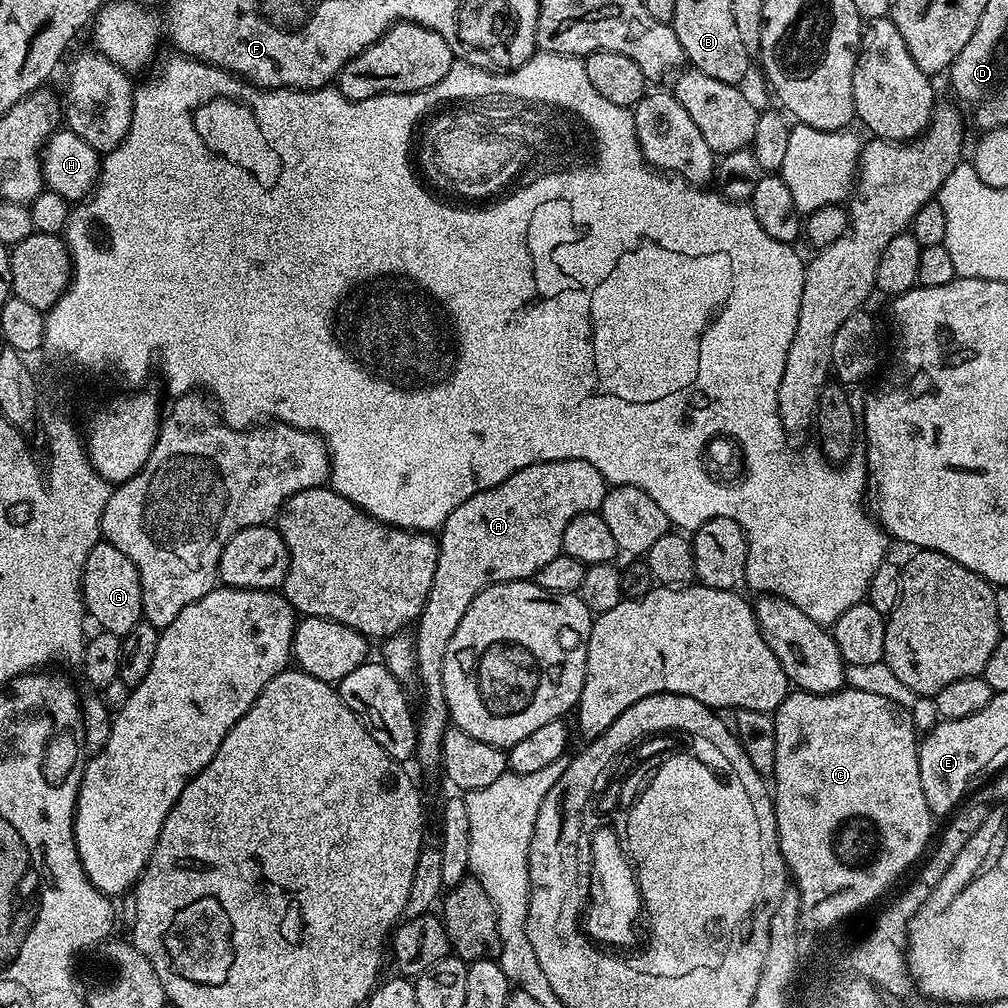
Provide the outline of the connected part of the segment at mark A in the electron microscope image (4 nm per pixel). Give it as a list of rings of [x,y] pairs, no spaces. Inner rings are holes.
[[[541,460],[538,464],[531,464],[510,474],[506,482],[482,490],[474,494],[474,498],[466,498],[466,502],[462,502],[462,506],[458,506],[458,510],[446,518],[444,527],[438,532],[440,553],[438,566],[434,570],[434,582],[414,631],[416,680],[424,687],[416,716],[415,754],[415,759],[420,760],[422,767],[435,769],[440,763],[442,738],[450,726],[442,682],[446,646],[450,646],[450,638],[454,638],[454,630],[458,630],[458,622],[462,622],[462,614],[466,614],[470,602],[474,602],[476,595],[492,584],[532,580],[536,572],[542,570],[542,566],[554,562],[554,558],[561,555],[562,534],[566,526],[570,526],[570,518],[583,512],[599,512],[609,487],[602,474],[598,474],[598,470],[585,460]]]

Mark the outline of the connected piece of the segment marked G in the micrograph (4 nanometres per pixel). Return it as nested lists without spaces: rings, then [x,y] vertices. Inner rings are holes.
[[[101,542],[95,544],[84,563],[84,575],[80,578],[84,606],[89,617],[100,623],[105,632],[123,637],[136,624],[141,623],[144,615],[142,606],[142,582],[134,562],[118,550],[118,546]]]

